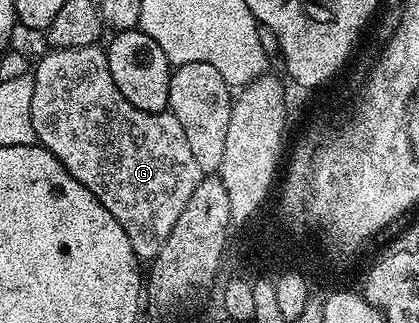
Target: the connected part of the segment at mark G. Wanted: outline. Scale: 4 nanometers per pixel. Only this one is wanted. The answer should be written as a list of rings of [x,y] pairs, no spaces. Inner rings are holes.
[[[74,46],[73,48],[52,48],[40,60],[35,61],[36,72],[31,73],[33,80],[33,102],[30,107],[30,118],[34,134],[40,147],[44,148],[126,230],[126,238],[130,238],[130,246],[141,261],[151,261],[158,254],[162,242],[170,238],[170,230],[174,230],[174,222],[182,215],[190,194],[194,194],[194,186],[202,178],[198,162],[194,162],[194,154],[190,154],[190,146],[186,142],[186,134],[171,112],[147,112],[138,110],[138,106],[130,106],[126,98],[122,98],[122,90],[114,86],[114,78],[110,78],[108,53],[103,47]]]

